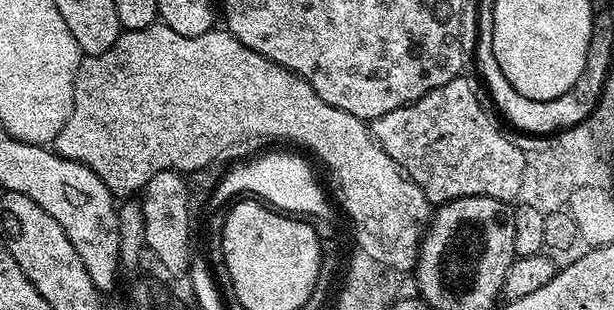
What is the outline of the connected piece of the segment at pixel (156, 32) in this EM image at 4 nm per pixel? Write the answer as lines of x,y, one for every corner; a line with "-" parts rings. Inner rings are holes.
157,20
154,25
150,28
138,28
137,30
124,30
119,36
118,40
114,40
114,44
110,48
106,48
106,52
101,54
89,54
87,56
81,57
80,67
78,68
78,76
74,76
74,104
72,106
72,111
70,116
66,120
66,124
62,124
62,128
56,136
54,143
54,149
57,154
61,154
64,158
69,158
75,162
81,162
86,168
90,168
94,172
94,176
98,176
98,180
102,180
102,184
106,184
106,188
114,195
117,199
128,200
133,196
139,195
144,189
144,185
147,184
151,178
158,176
158,172
166,172
167,170
179,170
181,174
188,175
194,168
202,168
202,164
210,164
211,162
217,161
221,157
220,153
223,150
228,150
231,148
235,142
240,142
243,138
285,138
288,142
297,142
300,146
305,146
308,150
313,150
322,161
328,165
328,170
332,173
332,178
336,181
336,190
340,193
340,204
338,203
339,209
344,209
348,213
348,218
352,221
352,230
356,233
356,242
361,251
368,258
372,258
374,261
380,263
389,271
392,270
408,270
411,271
416,265
416,257
420,251
420,239
424,236
424,231
428,228
428,223
430,221
430,203
427,196
422,192
422,188
418,188
418,184
414,184
411,178
400,169
400,165
394,160
390,160
390,156
386,156
386,152
375,140
372,139
372,131
370,129
369,123
363,118
358,116
350,116
350,112
342,112
342,108
334,108
334,104
326,104
326,100
322,100
322,96
318,96
318,92
314,92
314,88
310,85
305,78
299,78
293,70
288,70
284,66
279,66
276,62
271,62
266,56
262,56
258,52
254,52
250,48
246,48
246,44
242,44
234,35
232,35
231,30
227,28
213,28
202,32
202,36
182,36
178,32
174,32
174,28
165,26
163,22

